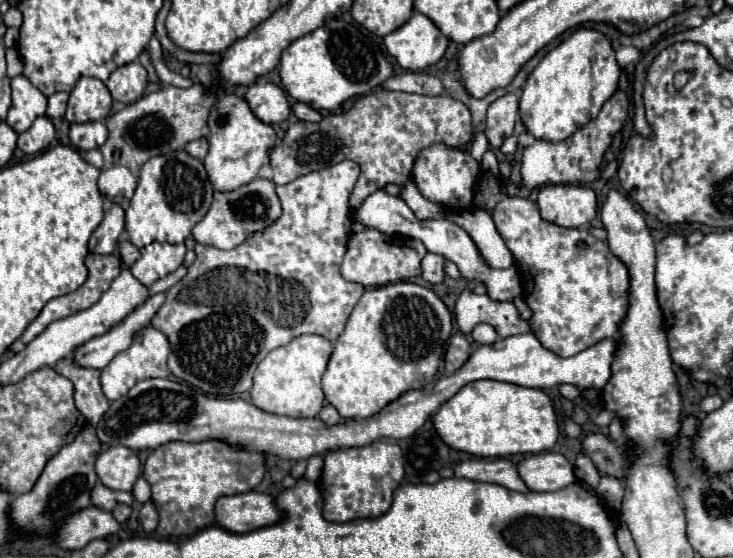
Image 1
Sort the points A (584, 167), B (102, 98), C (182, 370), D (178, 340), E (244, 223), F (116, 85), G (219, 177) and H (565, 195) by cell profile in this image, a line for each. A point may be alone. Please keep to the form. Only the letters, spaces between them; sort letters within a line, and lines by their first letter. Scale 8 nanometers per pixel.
A
B
C D
E
F
G
H

